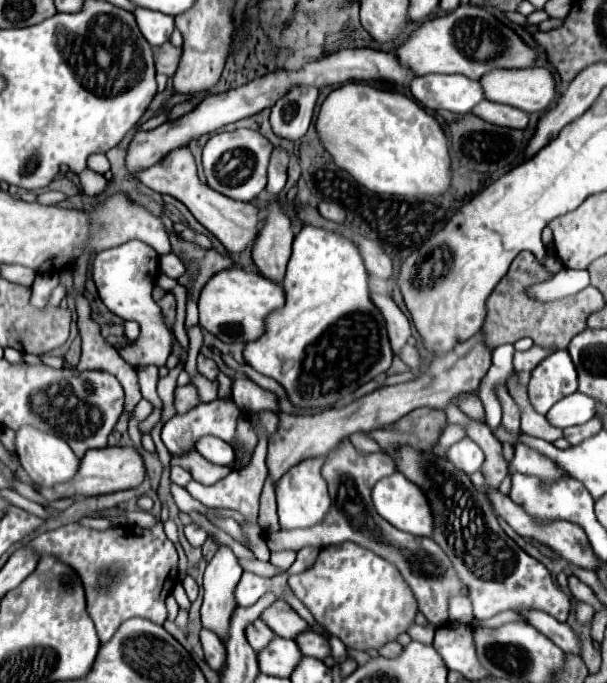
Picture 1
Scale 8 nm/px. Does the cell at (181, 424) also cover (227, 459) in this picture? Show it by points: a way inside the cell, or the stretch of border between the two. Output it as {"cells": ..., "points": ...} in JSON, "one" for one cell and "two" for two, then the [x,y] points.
{"cells":"two","points":[[195,448],[198,439],[205,436],[218,437],[218,439],[222,439],[222,441],[226,441],[226,443],[234,446]]}

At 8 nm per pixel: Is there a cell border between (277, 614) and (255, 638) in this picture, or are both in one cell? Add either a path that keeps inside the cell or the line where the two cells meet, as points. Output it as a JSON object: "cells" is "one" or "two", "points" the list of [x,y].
{"cells":"two","points":[[261,618],[262,621],[264,621],[264,623],[266,623],[266,625],[268,625],[268,627],[270,627],[272,631],[274,631],[275,636]]}

